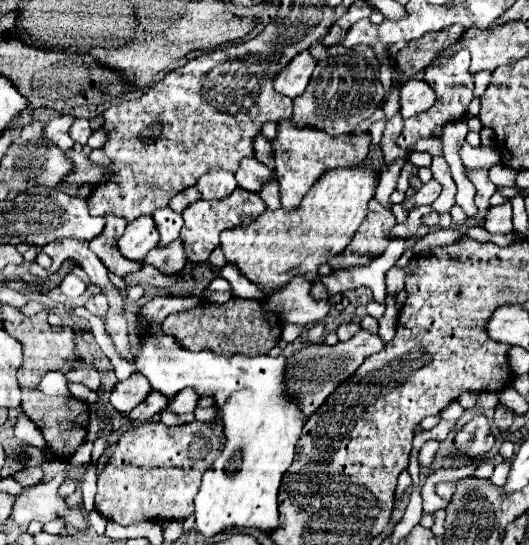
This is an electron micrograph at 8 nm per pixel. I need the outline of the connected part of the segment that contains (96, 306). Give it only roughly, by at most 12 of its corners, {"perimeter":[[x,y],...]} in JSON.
{"perimeter":[[101,292],[91,294],[85,302],[91,314],[103,316],[107,300]]}

